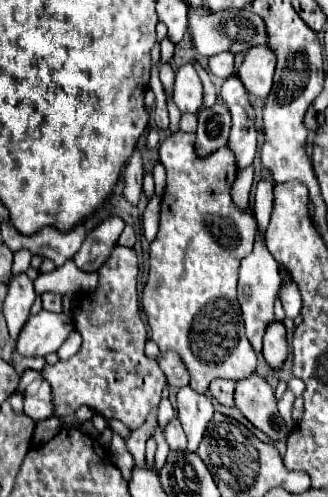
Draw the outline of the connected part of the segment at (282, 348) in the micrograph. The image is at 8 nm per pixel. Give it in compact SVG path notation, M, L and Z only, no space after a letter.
M271 322L263 340L263 356L273 370L279 370L287 360L287 338L281 322Z

